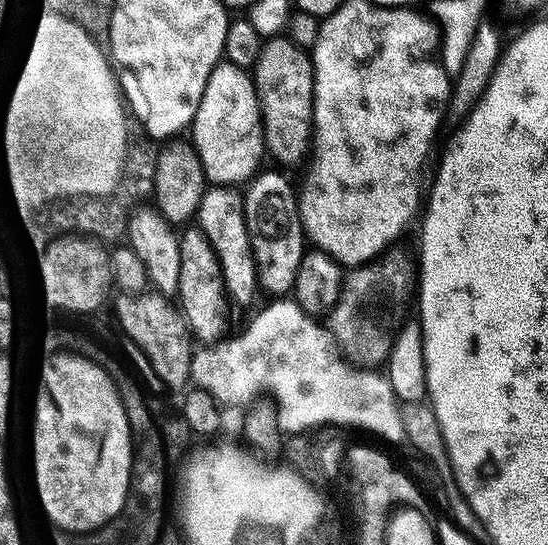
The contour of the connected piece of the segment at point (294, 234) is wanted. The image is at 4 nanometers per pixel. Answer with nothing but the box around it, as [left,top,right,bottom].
[250,171,305,298]

